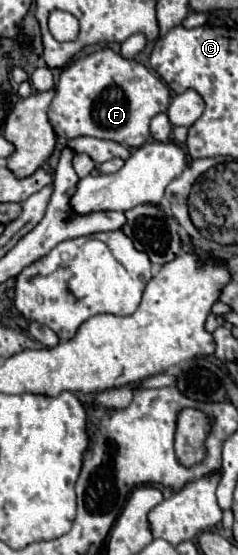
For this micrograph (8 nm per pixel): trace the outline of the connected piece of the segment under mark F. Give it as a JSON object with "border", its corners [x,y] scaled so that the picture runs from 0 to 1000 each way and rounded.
{"border":[[[437,85],[311,106],[261,124],[235,150],[235,175],[202,196],[202,214],[252,254],[370,243],[571,268],[630,247],[630,214],[706,200],[706,189],[714,164],[655,135],[639,135],[597,114]]]}

